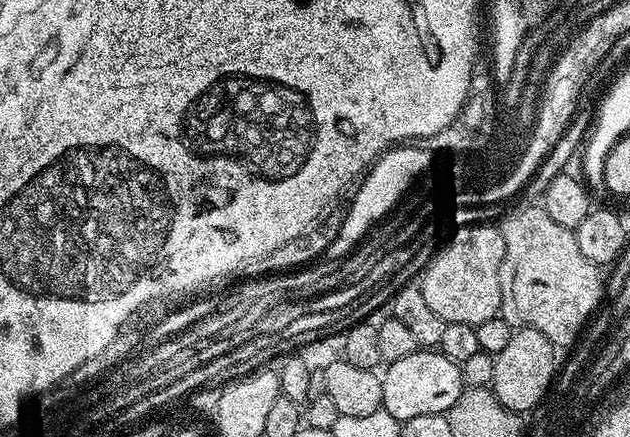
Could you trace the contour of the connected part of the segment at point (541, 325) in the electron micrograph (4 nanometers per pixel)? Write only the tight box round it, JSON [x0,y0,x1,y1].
[499,204,602,347]

